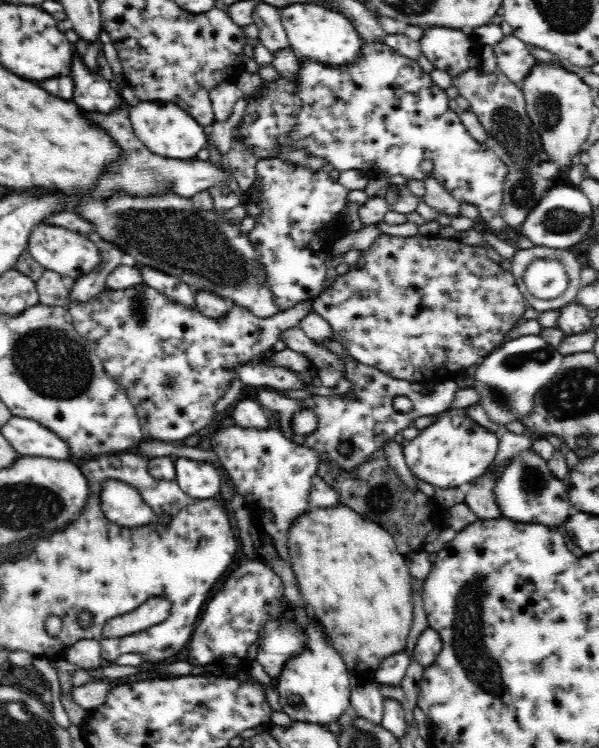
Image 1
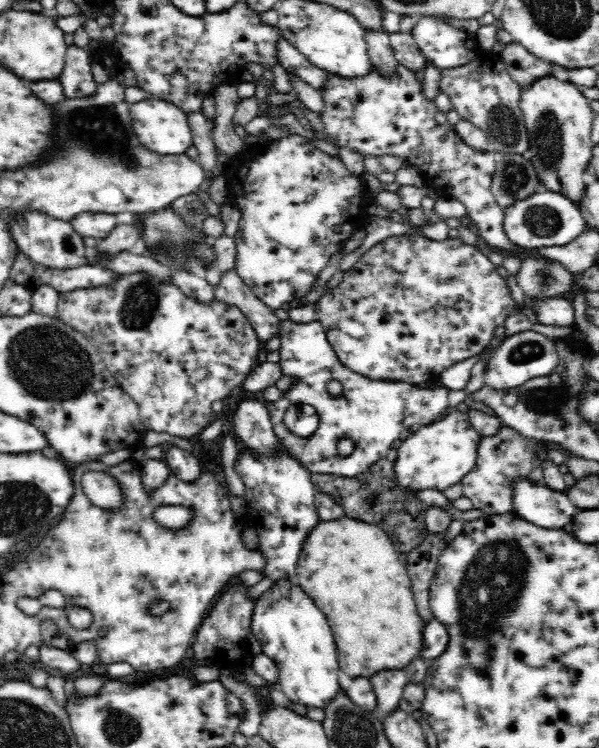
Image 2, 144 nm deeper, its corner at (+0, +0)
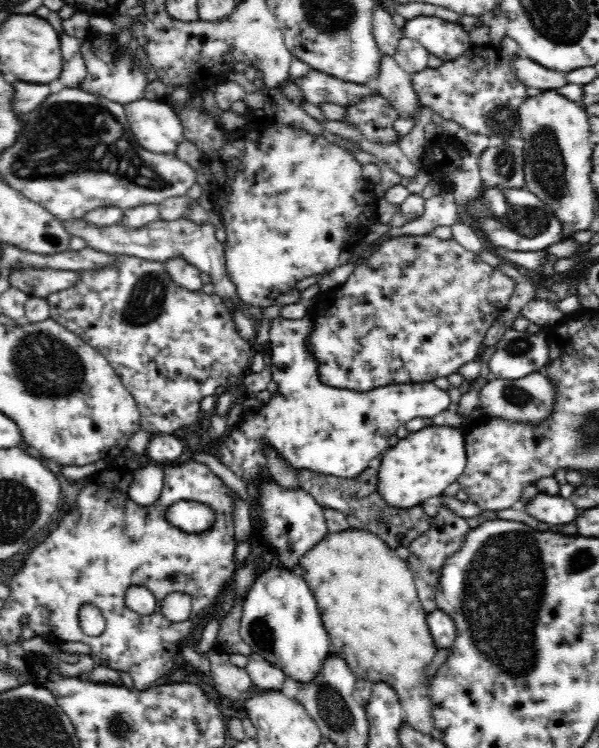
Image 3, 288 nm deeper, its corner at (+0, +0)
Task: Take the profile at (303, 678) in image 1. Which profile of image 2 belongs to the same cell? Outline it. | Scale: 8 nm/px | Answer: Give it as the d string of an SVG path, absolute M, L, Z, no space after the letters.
M286 578L276 580L254 606L250 634L258 640L262 654L276 662L280 676L278 686L288 698L318 708L324 708L324 704L336 698L340 684L344 684L344 676L338 664L334 634L326 616L300 584L292 584Z

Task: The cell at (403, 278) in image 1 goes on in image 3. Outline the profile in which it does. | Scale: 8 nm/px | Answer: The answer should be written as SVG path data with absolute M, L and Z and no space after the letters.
M434 234L430 236L398 236L390 238L372 258L368 258L362 266L358 266L350 278L340 286L332 288L330 292L322 292L316 300L316 304L310 310L312 318L312 332L306 338L306 350L308 356L318 364L318 378L326 386L334 386L336 390L350 390L350 392L370 392L378 390L382 386L398 386L398 384L422 384L422 382L434 382L438 378L448 378L450 374L458 372L458 368L470 360L476 360L482 354L482 344L488 334L488 330L496 324L496 320L504 314L506 306L510 304L514 294L514 280L504 274L500 268L488 266L484 260L480 260L478 254L464 250L454 240L440 240Z

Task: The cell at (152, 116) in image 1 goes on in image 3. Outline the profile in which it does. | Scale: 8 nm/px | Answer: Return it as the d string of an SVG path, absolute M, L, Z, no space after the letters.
M138 100L124 106L136 140L154 154L174 154L184 142L180 118L162 100Z

